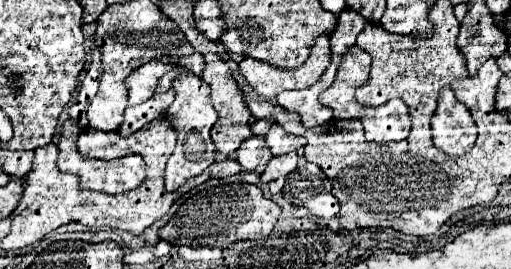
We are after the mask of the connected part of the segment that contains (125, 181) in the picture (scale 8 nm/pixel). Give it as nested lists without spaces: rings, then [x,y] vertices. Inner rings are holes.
[[[71,117],[63,123],[63,131],[61,131],[61,141],[59,141],[59,159],[57,165],[63,173],[75,173],[79,175],[79,185],[81,189],[93,189],[93,191],[101,191],[101,193],[127,193],[131,189],[135,189],[137,185],[141,185],[141,181],[145,179],[145,161],[141,155],[129,155],[129,157],[119,157],[113,161],[103,161],[103,159],[89,159],[85,155],[81,155],[81,151],[77,149],[77,137],[87,131],[83,127],[79,127]]]

